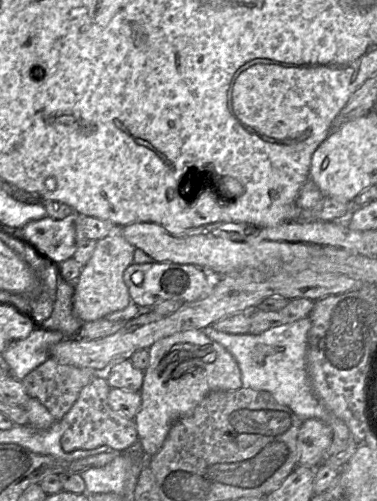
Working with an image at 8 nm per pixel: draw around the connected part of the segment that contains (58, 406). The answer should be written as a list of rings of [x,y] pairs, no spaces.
[[[49,357],[45,362],[43,362],[41,365],[39,365],[38,367],[36,367],[34,370],[32,370],[31,372],[29,372],[22,380],[20,380],[27,392],[27,394],[29,395],[30,398],[34,398],[37,399],[42,405],[44,405],[48,411],[51,413],[51,415],[54,417],[54,419],[56,421],[60,421],[63,416],[69,411],[69,409],[71,408],[71,406],[74,404],[74,402],[77,400],[79,393],[81,391],[81,389],[86,386],[94,377],[96,374],[101,374],[101,373],[96,373],[94,370],[89,369],[89,368],[83,368],[83,367],[76,367],[76,366],[72,366],[72,365],[66,365],[66,364],[61,364],[60,362],[58,362],[56,359]]]

